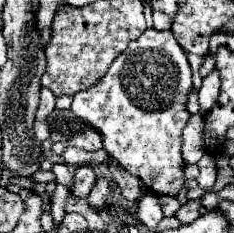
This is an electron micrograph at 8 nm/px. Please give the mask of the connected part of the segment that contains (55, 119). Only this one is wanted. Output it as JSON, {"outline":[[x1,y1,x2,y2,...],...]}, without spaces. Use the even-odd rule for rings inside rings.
{"outline":[[55,109,47,121,51,127,51,141,55,143,61,141,67,147,81,147,85,151,99,151,103,147,101,133,93,131,87,123,81,123,81,119,77,119,69,109]]}

